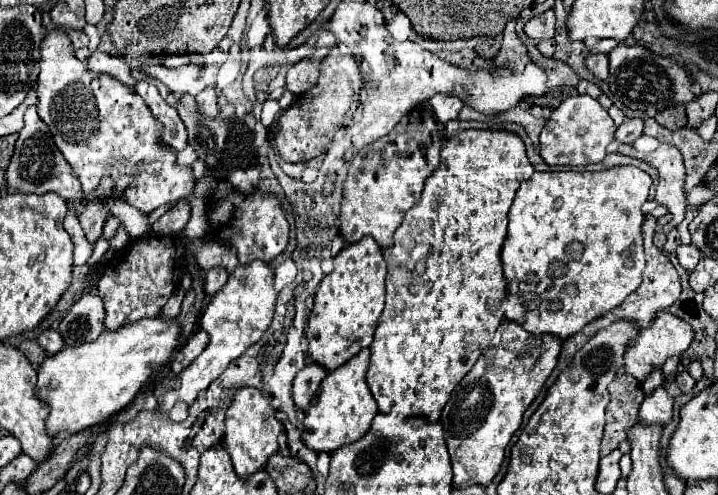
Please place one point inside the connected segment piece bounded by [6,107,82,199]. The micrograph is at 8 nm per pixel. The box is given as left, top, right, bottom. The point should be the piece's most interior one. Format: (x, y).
(36, 167)

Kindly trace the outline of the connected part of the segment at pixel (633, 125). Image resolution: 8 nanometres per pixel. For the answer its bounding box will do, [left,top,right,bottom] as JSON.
[616,119,642,143]

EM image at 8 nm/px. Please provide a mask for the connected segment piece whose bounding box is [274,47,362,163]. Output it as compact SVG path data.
M332 49L328 57L320 63L318 83L304 93L304 97L296 97L296 101L280 115L278 119L278 135L274 139L280 157L288 163L306 163L326 151L334 133L348 125L354 109L358 107L358 95L362 89L362 73L360 65L352 55L340 53L340 49Z

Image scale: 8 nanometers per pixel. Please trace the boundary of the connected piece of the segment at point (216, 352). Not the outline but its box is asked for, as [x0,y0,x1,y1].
[158,261,276,413]

